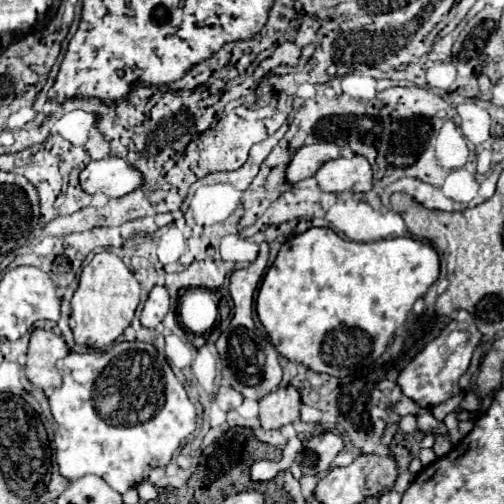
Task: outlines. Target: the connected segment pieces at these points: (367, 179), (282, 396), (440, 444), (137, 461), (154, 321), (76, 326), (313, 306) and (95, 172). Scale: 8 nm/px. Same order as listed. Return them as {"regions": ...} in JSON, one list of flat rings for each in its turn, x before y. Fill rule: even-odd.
{"regions":[[[354,155,354,157,340,157,326,161,318,173,314,175,322,191,340,193,340,191,352,191,352,193,366,193,372,189,372,167,366,157]],[[292,385,280,387,260,399,260,421,264,429,280,429,300,421,300,391]],[[436,435,436,441,434,441,432,449,434,449,436,457,444,457,452,449,452,443,450,443,450,439,446,435]],[[142,341,114,343,104,350,70,352,56,363,62,385,50,393,50,409,56,421,56,459,60,475,74,481,84,475,102,477,114,491,126,493,136,483,148,479,154,467,166,467,180,443,196,429,196,409,176,379,166,359,154,345],[128,417,150,417,148,421,128,423]],[[156,285,146,303,144,303,144,309,142,309,142,315,140,315,140,321,144,327,150,327,150,329,156,329,164,315,168,313,168,289,164,285]],[[102,251,82,269,80,283,72,295,72,331,80,347,104,349,114,343,132,323,134,311,140,303,140,283,120,257]],[[310,227,304,233,298,233,296,237,288,239,280,247,280,251,276,255,276,261,272,263,272,267,264,275,262,287,260,287,258,297,256,297,255,310,258,311,258,319,262,321,266,333,270,335,272,345,276,347,276,351,282,357,286,357,290,361,296,361,296,363,304,363,308,369,312,369,316,373,328,373,328,375,334,375,334,377,342,377,342,371,344,371,344,377,346,377,354,365,358,365,366,359,368,359,368,363,372,363,372,361,376,361,376,357,380,357,384,353,384,349,388,347,388,341,392,339,394,331,406,321,406,315,412,311,414,301,424,297,428,287,436,279,438,279,438,253,434,251,434,247,430,243,424,243,424,241,412,239,412,237,382,239,382,241,374,241,374,243,356,243,356,241,346,241,346,239,338,237,328,227]],[[118,157,90,161,80,173,80,187,90,195,102,191,108,197,122,197,138,189,142,181,142,173,138,173]]]}

